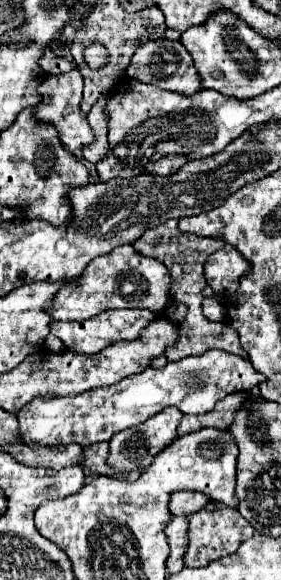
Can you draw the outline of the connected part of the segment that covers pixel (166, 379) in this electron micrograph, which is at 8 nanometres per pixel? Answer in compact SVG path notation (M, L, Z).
M209 350L201 356L167 362L163 368L145 368L113 386L93 388L85 394L55 400L35 398L17 414L19 432L25 444L67 446L77 442L81 446L91 446L95 442L111 440L113 434L145 422L165 406L177 406L183 414L203 414L209 412L217 400L235 392L249 392L263 380L265 376L257 372L247 358Z

